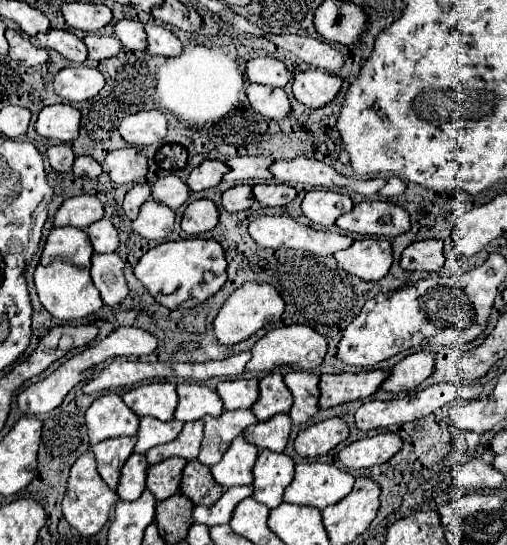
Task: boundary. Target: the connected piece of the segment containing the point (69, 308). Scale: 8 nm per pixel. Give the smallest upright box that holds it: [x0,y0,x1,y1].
[35,227,103,321]

